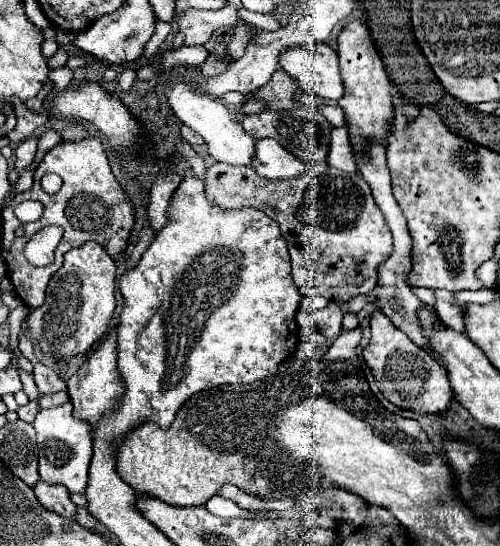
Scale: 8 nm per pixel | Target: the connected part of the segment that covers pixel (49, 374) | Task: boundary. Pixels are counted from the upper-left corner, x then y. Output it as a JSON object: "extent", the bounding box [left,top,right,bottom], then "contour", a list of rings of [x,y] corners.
{"extent":[34,361,66,394],"contour":[[[38,361],[34,363],[34,381],[42,394],[52,394],[66,389],[66,383],[50,367],[46,367]]]}

